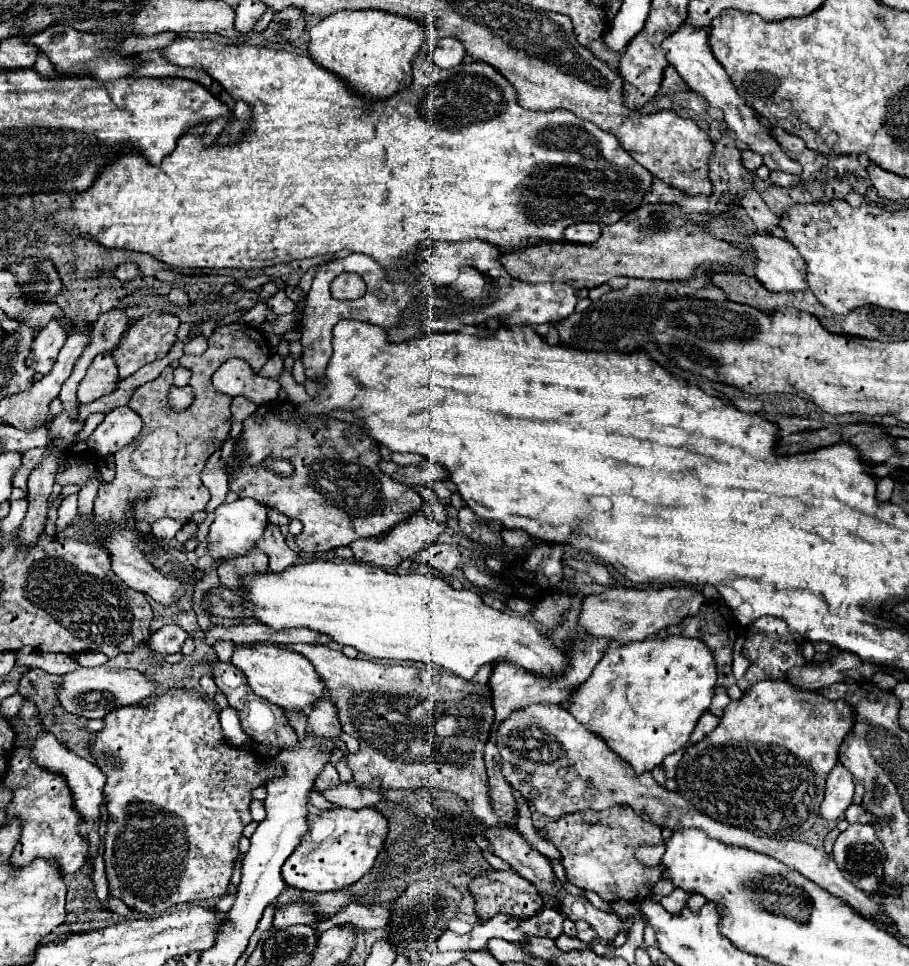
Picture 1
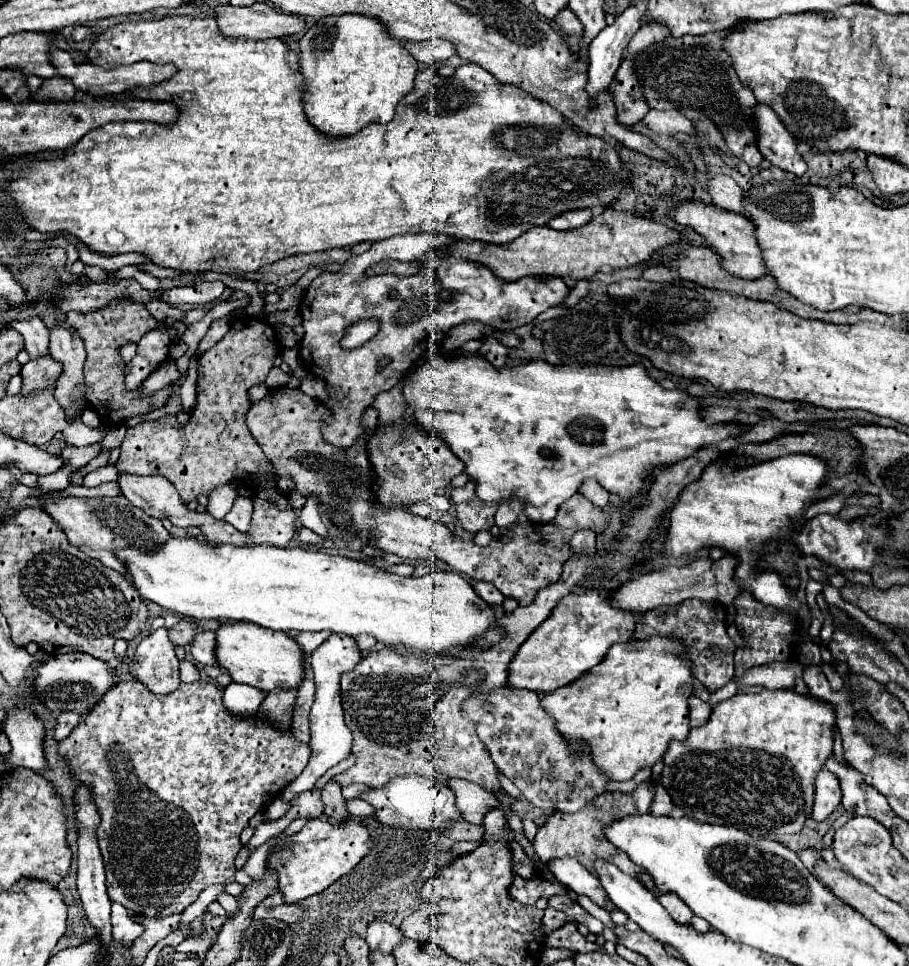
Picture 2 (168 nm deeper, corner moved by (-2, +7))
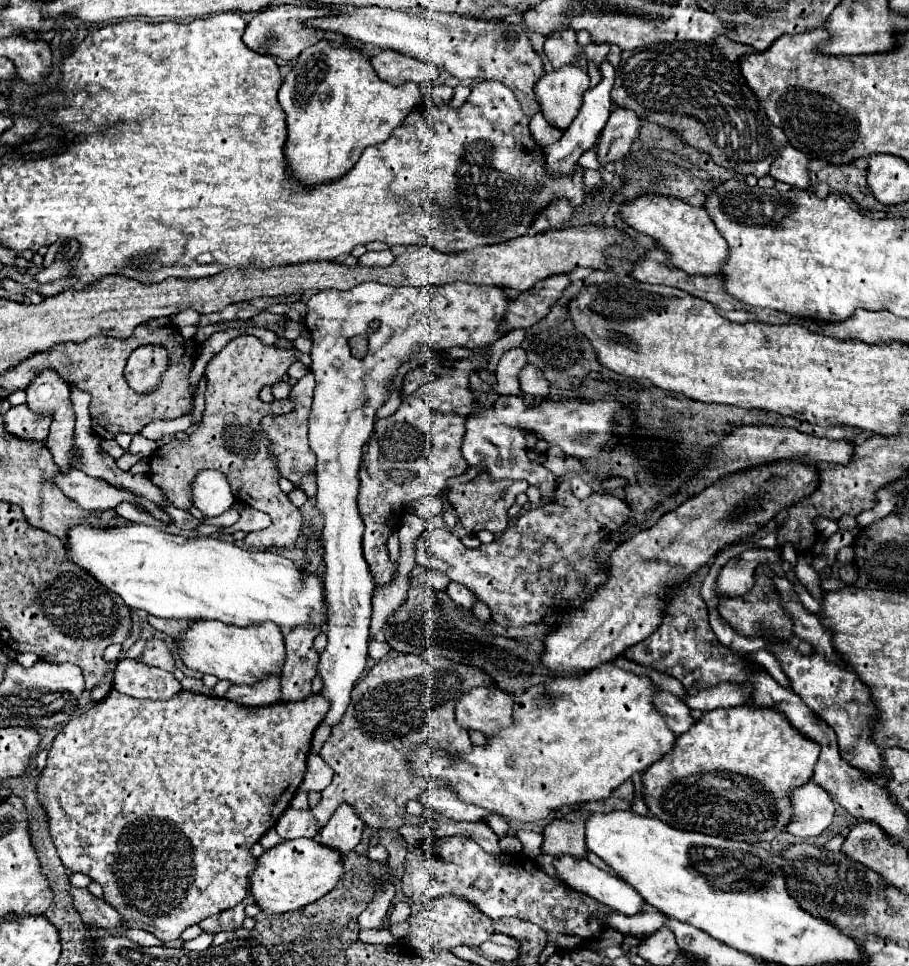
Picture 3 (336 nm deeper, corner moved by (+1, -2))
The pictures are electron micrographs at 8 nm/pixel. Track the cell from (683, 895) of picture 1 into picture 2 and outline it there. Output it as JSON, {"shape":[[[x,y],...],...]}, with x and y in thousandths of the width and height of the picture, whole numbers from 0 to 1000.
{"shape":[[[729,925],[723,928],[723,932],[729,936],[729,940],[736,944],[736,948],[745,954],[745,957],[756,957],[762,948],[762,944],[758,942],[758,938],[754,938],[754,934],[749,934],[743,925]]]}

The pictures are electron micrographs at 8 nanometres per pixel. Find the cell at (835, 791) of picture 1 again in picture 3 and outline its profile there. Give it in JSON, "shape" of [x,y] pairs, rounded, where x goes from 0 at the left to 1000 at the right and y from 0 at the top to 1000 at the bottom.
{"shape":[[[889,808],[887,813],[873,817],[869,821],[869,827],[873,831],[873,846],[865,856],[867,862],[889,869],[902,864],[915,852],[917,829],[895,808]]]}

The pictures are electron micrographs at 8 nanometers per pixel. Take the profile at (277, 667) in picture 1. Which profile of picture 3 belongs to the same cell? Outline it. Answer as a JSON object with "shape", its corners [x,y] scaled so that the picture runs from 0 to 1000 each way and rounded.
{"shape":[[[218,643],[211,645],[196,664],[196,674],[209,693],[251,703],[257,709],[279,709],[297,699],[306,701],[315,682],[312,659],[301,645],[288,645],[286,649],[253,649],[240,643]]]}

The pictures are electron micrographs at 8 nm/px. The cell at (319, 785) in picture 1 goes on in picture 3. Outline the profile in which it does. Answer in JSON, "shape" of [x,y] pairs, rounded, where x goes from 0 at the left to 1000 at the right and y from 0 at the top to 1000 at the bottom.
{"shape":[[[374,833],[363,846],[363,850],[350,860],[348,871],[367,877],[376,885],[381,885],[394,875],[398,860],[400,860],[400,850],[394,846],[392,837],[385,833]]]}

